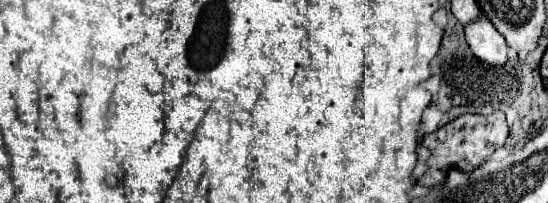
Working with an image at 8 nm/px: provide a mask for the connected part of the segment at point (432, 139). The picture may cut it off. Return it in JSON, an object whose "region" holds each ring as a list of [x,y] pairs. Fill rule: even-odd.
{"region":[[[501,111],[491,113],[491,115],[471,115],[471,113],[459,115],[455,121],[449,121],[447,125],[443,125],[437,131],[423,137],[421,145],[431,151],[431,157],[427,159],[425,175],[419,177],[417,183],[423,187],[437,185],[439,181],[443,181],[447,169],[451,169],[451,167],[459,167],[465,173],[469,173],[471,169],[481,165],[485,159],[489,159],[495,149],[503,147],[507,137],[509,137],[509,125]]]}

